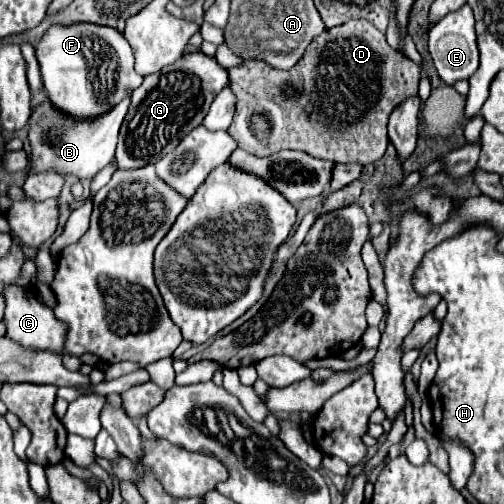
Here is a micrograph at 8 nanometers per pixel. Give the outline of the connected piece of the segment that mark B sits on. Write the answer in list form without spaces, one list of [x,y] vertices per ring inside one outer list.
[[[131,92],[103,116],[95,116],[95,120],[79,120],[79,124],[71,124],[71,120],[63,120],[63,112],[55,112],[49,100],[45,98],[39,106],[33,108],[29,118],[29,166],[27,176],[41,172],[55,172],[61,176],[77,176],[79,180],[93,180],[95,168],[103,170],[115,154],[119,126],[127,114],[131,102]]]

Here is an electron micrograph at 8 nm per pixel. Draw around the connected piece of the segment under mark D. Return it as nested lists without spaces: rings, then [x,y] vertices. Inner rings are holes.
[[[349,20],[347,24],[325,30],[309,44],[299,64],[295,64],[291,70],[275,70],[265,62],[245,60],[239,66],[227,68],[227,72],[229,88],[237,96],[235,118],[227,132],[243,150],[255,156],[269,156],[279,150],[301,150],[321,160],[353,162],[363,166],[379,160],[385,154],[389,144],[387,118],[391,110],[407,96],[413,96],[419,86],[419,66],[397,56],[397,52],[387,44],[385,34],[367,20]],[[255,110],[263,112],[271,122],[271,134],[265,140],[259,140],[251,130],[249,118]]]

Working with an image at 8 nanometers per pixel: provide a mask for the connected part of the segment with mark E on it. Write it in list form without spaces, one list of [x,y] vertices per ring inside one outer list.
[[[465,4],[463,8],[459,8],[459,12],[447,14],[443,20],[439,20],[429,30],[429,52],[431,52],[433,64],[437,68],[437,74],[445,84],[453,84],[455,80],[467,80],[477,70],[479,52],[477,52],[473,24],[475,24],[473,12]]]

